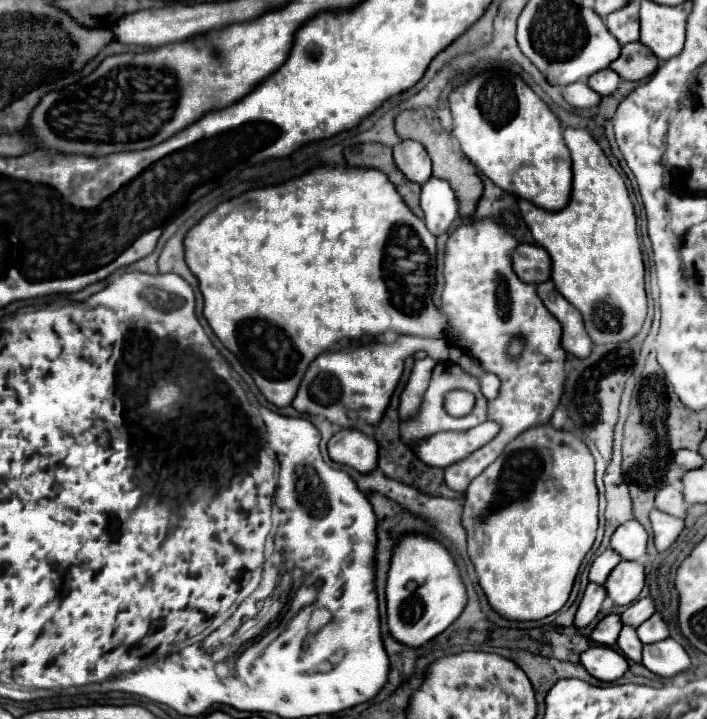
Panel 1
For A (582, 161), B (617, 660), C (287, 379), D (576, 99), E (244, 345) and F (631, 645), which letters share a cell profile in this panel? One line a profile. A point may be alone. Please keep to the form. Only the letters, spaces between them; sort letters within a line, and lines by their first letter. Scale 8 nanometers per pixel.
A
B
C E
D
F

